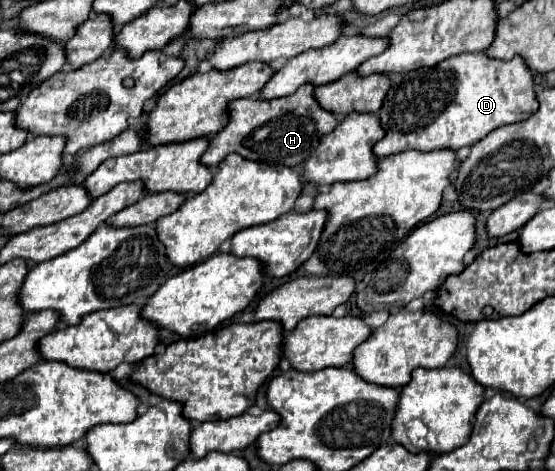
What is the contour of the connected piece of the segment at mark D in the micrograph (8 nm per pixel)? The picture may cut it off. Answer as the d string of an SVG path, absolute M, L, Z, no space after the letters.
M460 53L436 67L392 73L390 79L394 83L392 91L388 91L378 113L386 129L386 137L374 147L378 157L406 149L456 151L464 145L474 145L502 125L524 121L538 111L534 75L518 55L512 61L500 61L490 59L486 53Z

